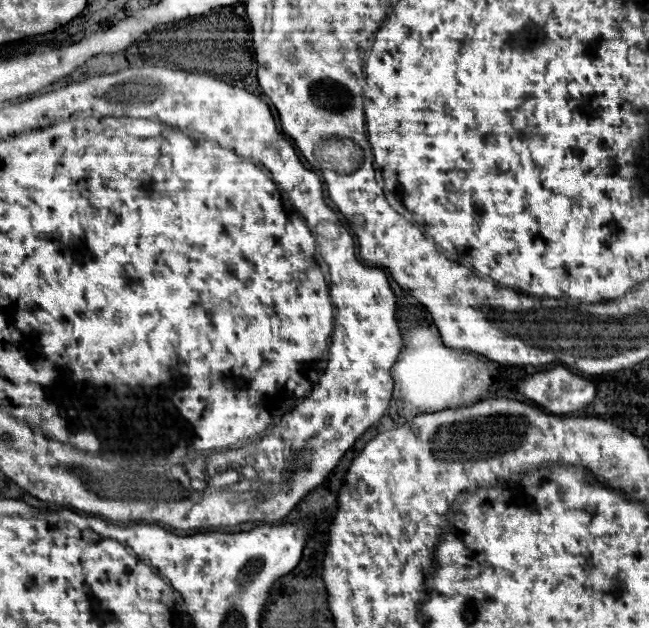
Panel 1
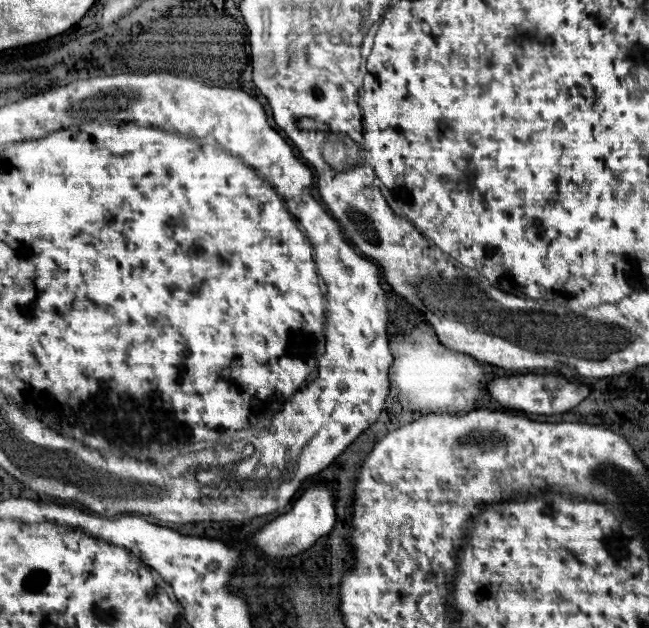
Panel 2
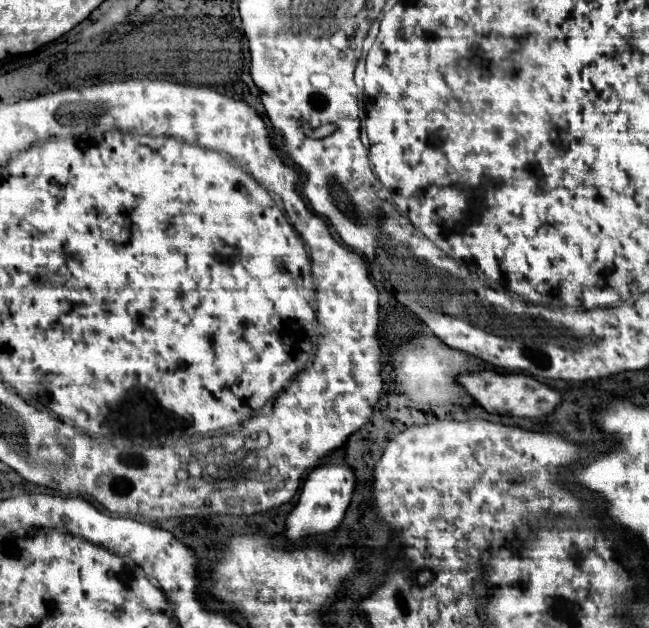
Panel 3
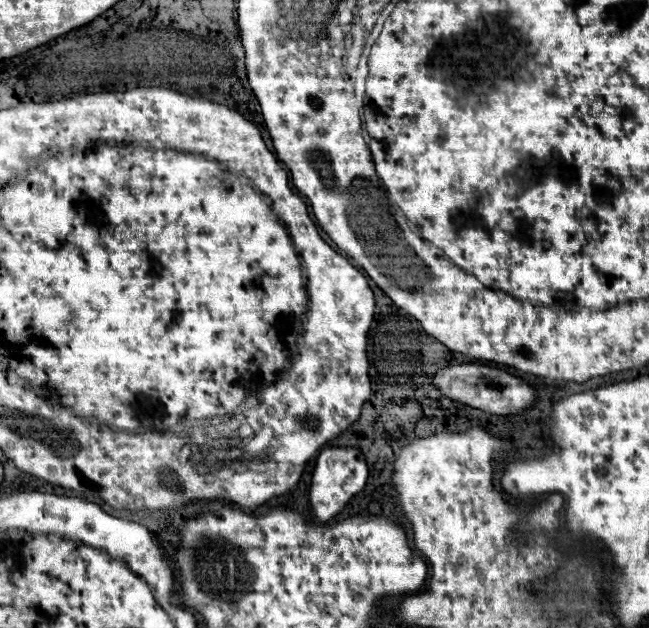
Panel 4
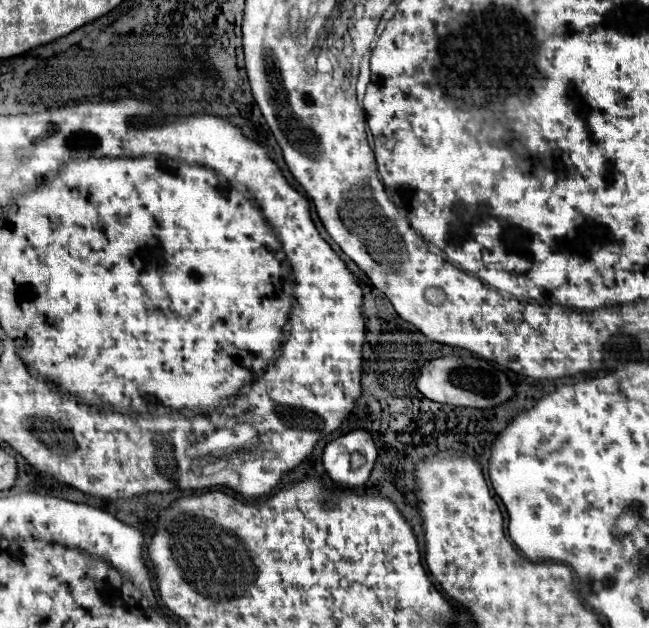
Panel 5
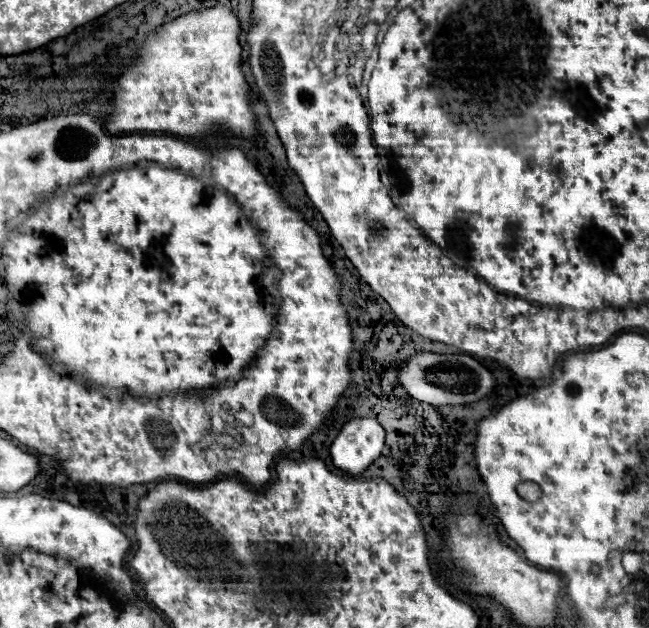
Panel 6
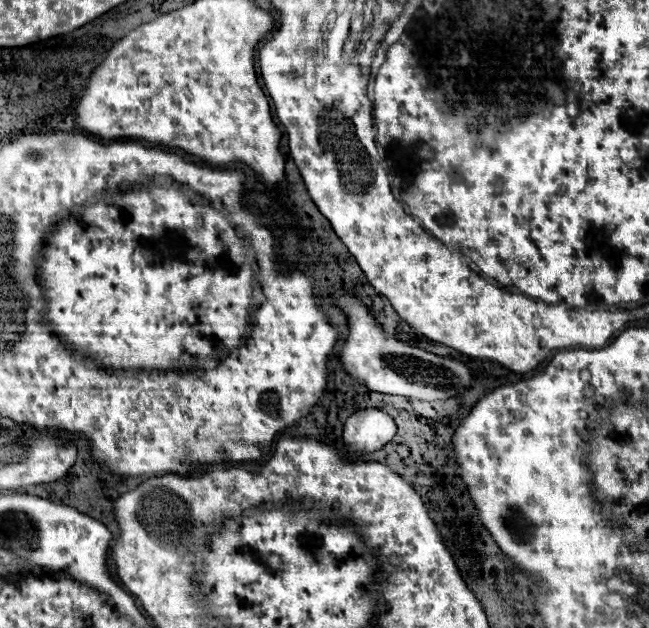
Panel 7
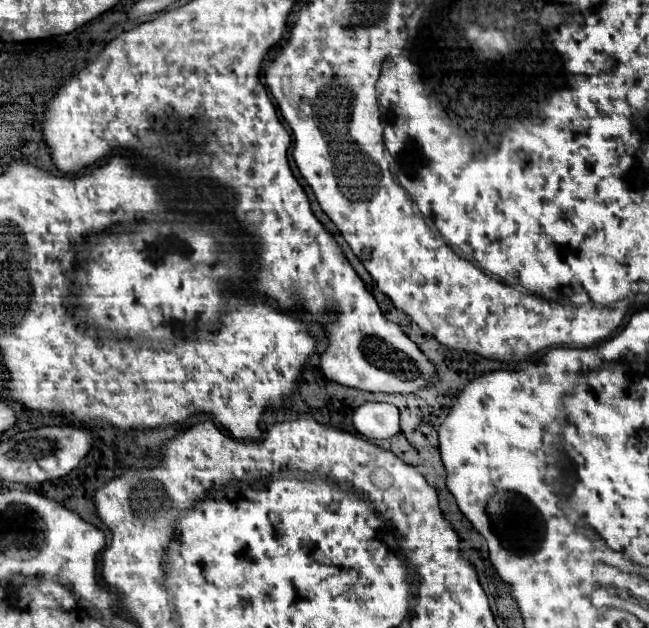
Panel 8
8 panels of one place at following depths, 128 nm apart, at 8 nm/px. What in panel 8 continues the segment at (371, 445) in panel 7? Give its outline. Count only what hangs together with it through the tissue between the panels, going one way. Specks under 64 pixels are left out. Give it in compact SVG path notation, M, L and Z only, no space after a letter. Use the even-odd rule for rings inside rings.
M370 402L360 406L354 416L352 416L352 424L356 428L358 434L366 436L366 438L392 438L394 434L398 434L400 426L398 426L398 410L392 404L380 404L380 402Z

